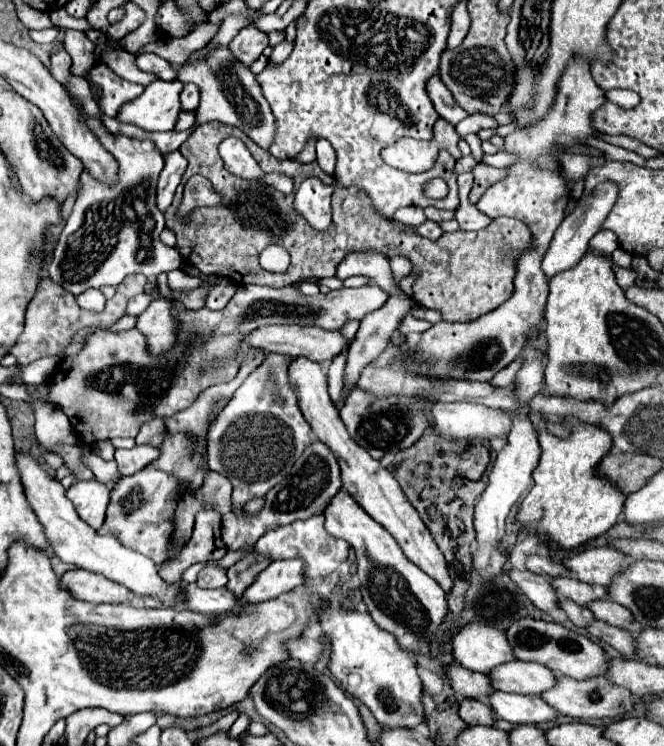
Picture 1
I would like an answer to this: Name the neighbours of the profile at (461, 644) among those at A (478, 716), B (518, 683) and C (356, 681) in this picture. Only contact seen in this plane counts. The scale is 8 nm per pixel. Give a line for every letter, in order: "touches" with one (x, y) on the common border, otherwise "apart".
A: apart
B: touches (501, 664)
C: apart

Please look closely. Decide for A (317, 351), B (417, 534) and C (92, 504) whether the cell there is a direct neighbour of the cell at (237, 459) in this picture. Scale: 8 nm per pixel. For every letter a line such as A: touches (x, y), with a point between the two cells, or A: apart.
A: touches (282, 353)
B: touches (297, 400)
C: apart

